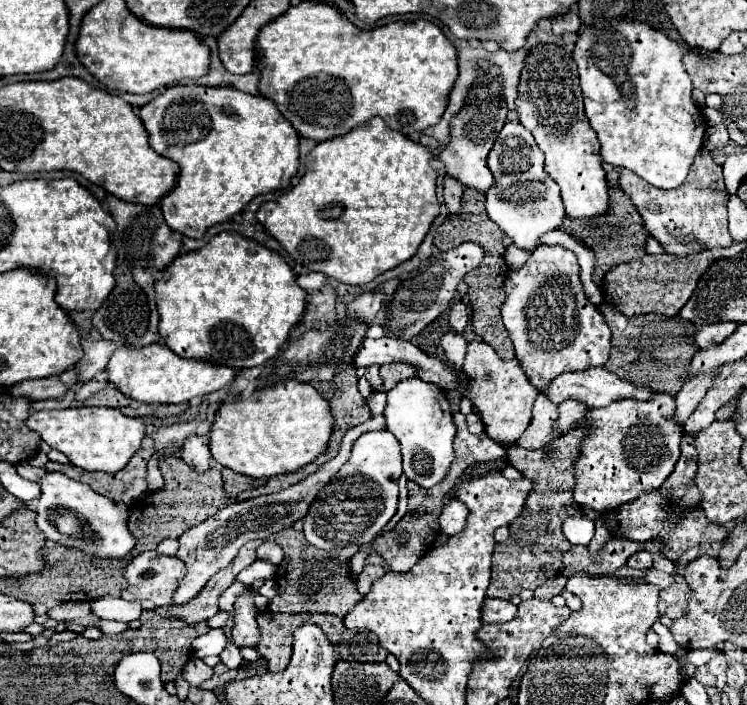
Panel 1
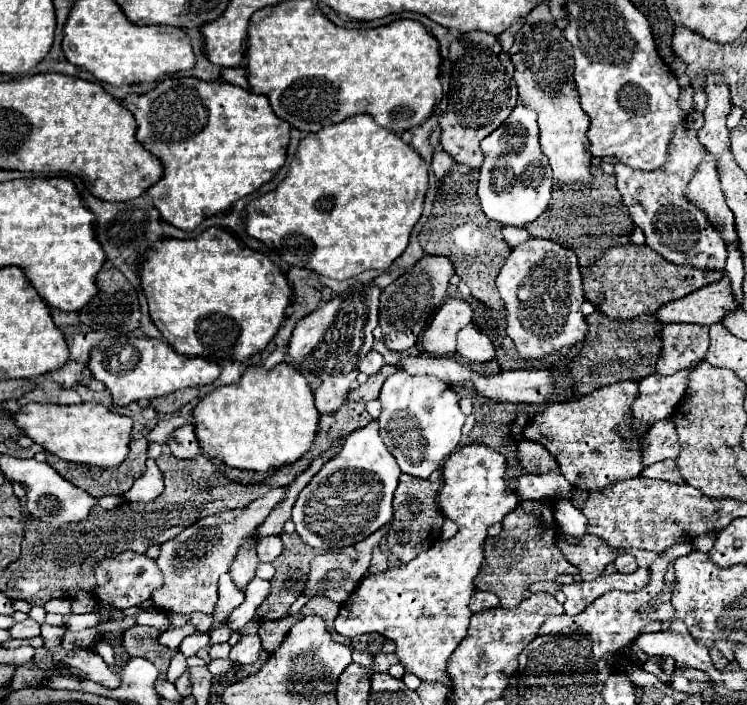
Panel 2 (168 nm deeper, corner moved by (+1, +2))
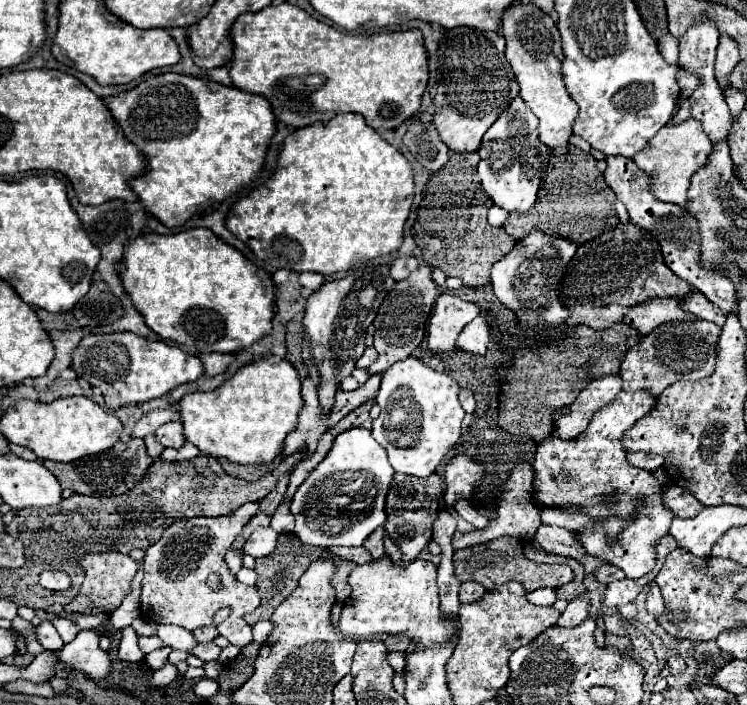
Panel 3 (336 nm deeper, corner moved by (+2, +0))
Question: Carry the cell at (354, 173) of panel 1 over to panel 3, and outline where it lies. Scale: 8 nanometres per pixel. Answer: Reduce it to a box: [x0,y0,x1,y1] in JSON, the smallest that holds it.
[225,113,413,275]

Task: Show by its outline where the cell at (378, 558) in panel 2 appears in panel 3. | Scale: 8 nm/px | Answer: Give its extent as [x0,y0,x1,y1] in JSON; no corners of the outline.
[363,527,385,559]

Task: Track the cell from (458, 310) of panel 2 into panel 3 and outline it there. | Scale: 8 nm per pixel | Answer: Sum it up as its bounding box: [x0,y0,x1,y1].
[427,295,481,353]

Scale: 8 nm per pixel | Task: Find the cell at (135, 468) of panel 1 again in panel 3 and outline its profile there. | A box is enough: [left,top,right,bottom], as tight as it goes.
[45,437,153,497]

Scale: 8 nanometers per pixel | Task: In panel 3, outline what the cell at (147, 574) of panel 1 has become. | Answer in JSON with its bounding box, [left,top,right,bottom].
[63,551,137,615]

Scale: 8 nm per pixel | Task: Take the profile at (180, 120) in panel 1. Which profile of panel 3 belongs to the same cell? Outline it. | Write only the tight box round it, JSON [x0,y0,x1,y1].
[107,73,275,227]

